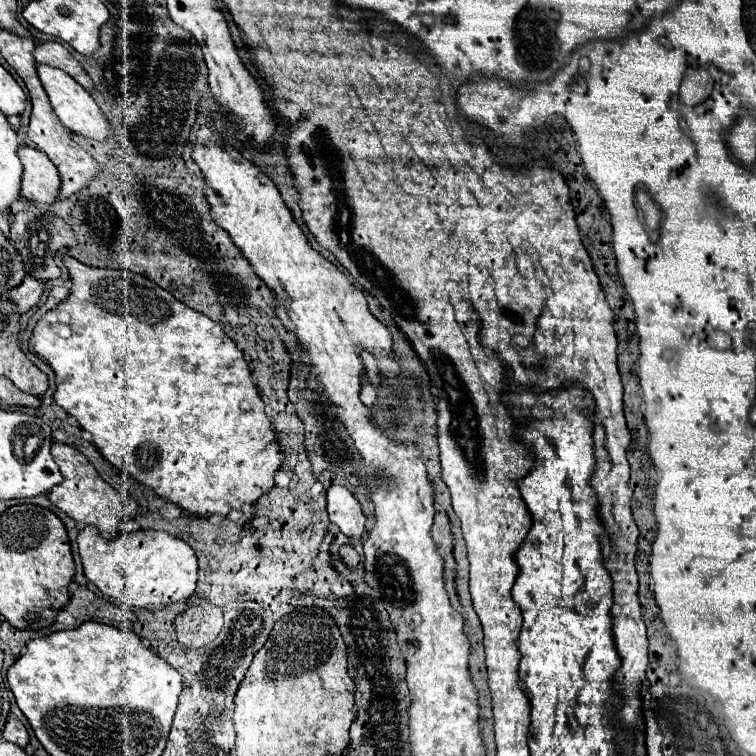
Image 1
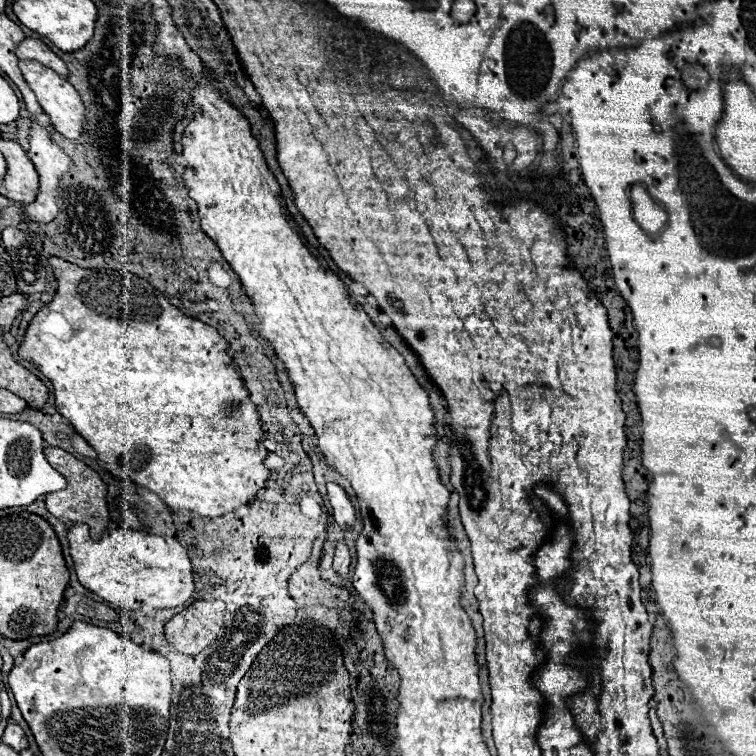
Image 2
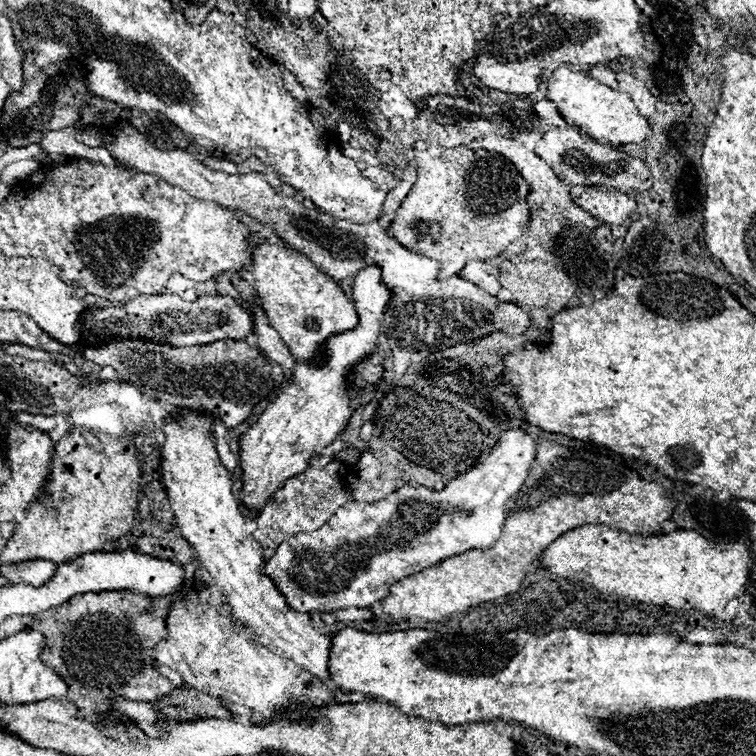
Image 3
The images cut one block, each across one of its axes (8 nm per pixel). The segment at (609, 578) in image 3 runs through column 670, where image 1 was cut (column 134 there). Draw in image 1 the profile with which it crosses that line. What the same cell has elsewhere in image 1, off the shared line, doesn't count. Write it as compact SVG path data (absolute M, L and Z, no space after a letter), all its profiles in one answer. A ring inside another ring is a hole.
M84 526L79 532L78 552L82 558L84 576L106 596L124 606L146 608L148 604L174 604L192 596L198 578L194 550L158 530L138 530L120 534L118 540L104 540L95 526Z

